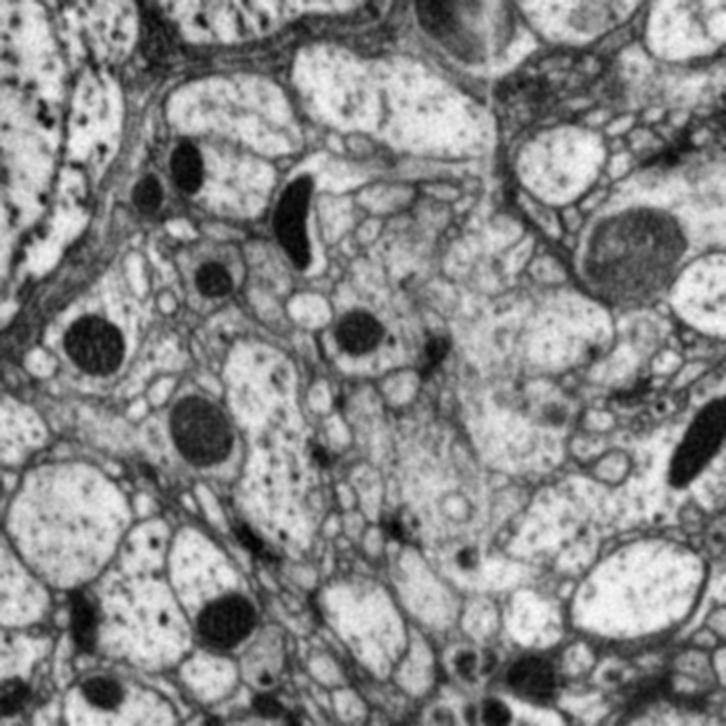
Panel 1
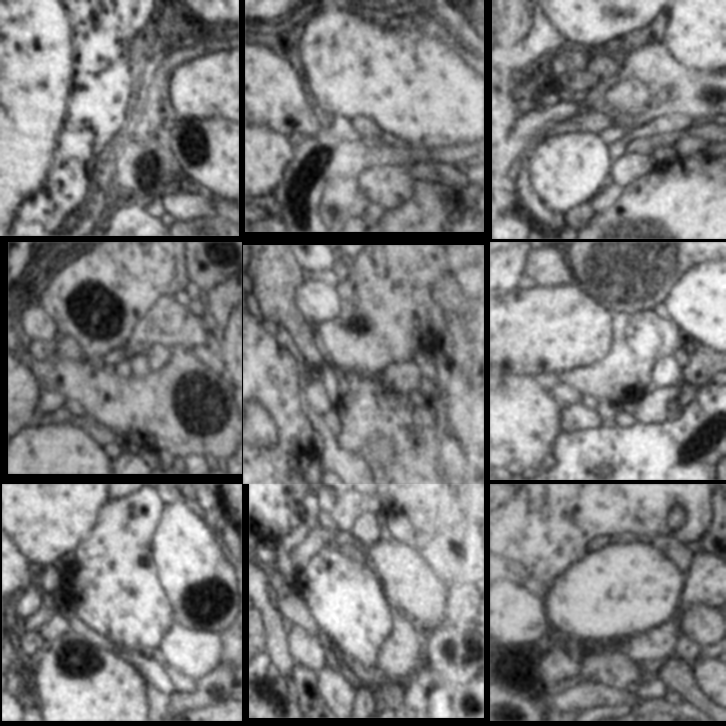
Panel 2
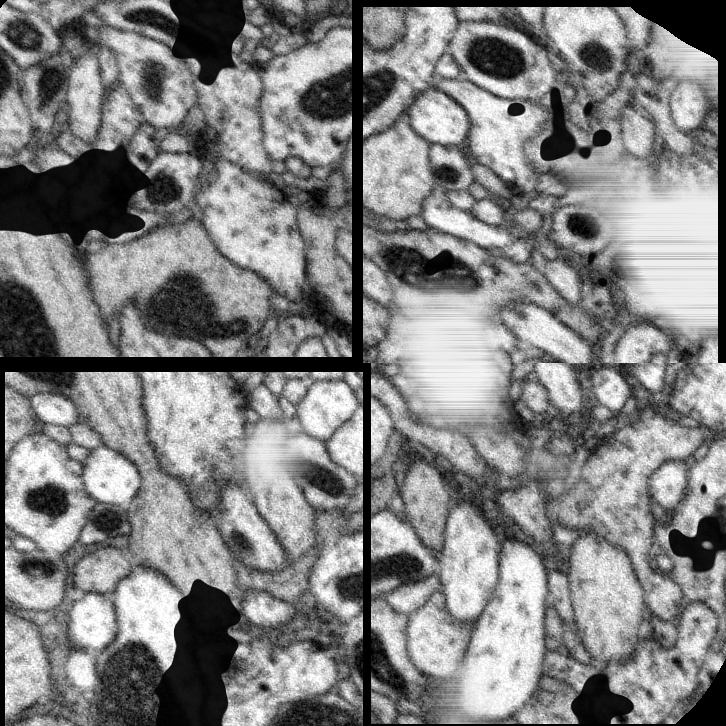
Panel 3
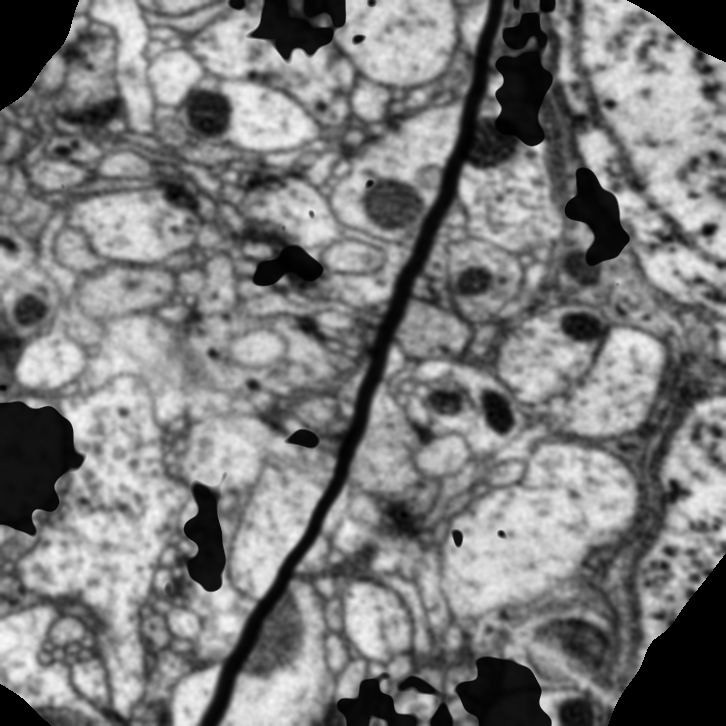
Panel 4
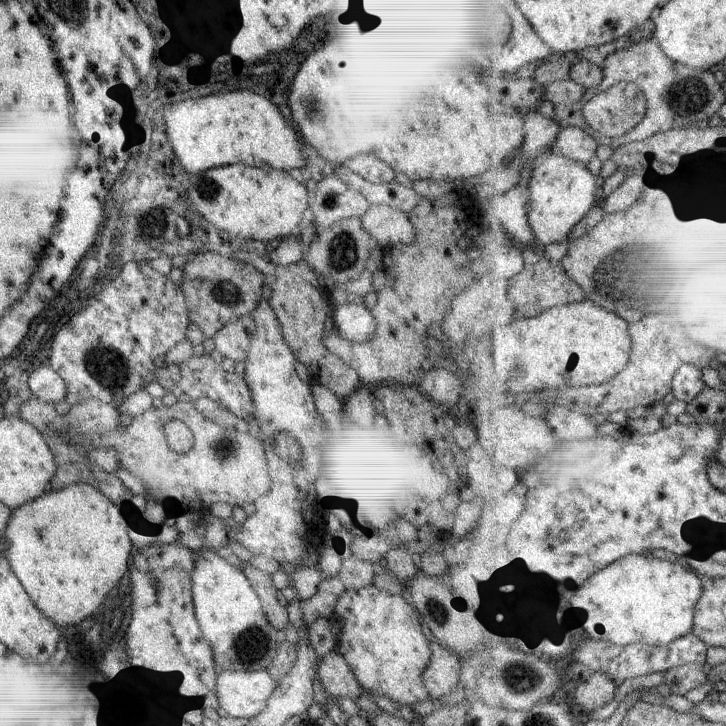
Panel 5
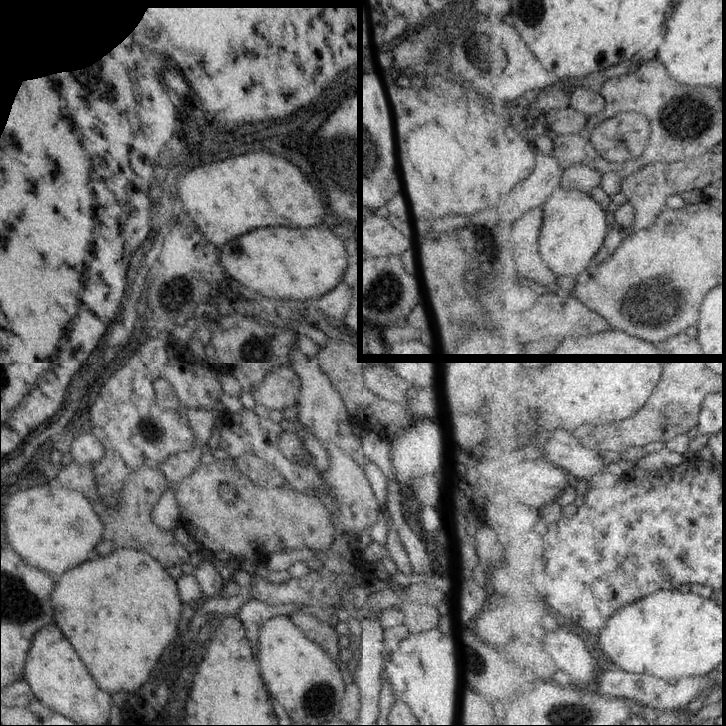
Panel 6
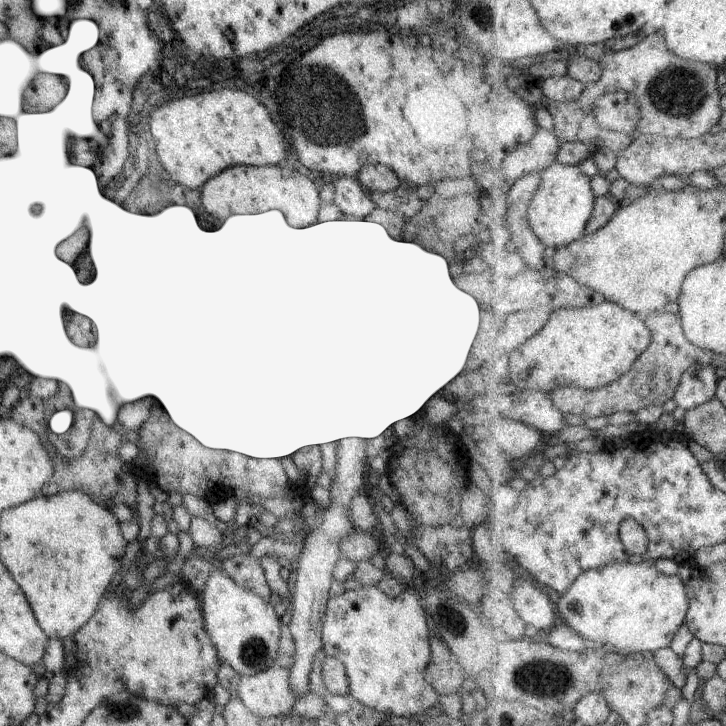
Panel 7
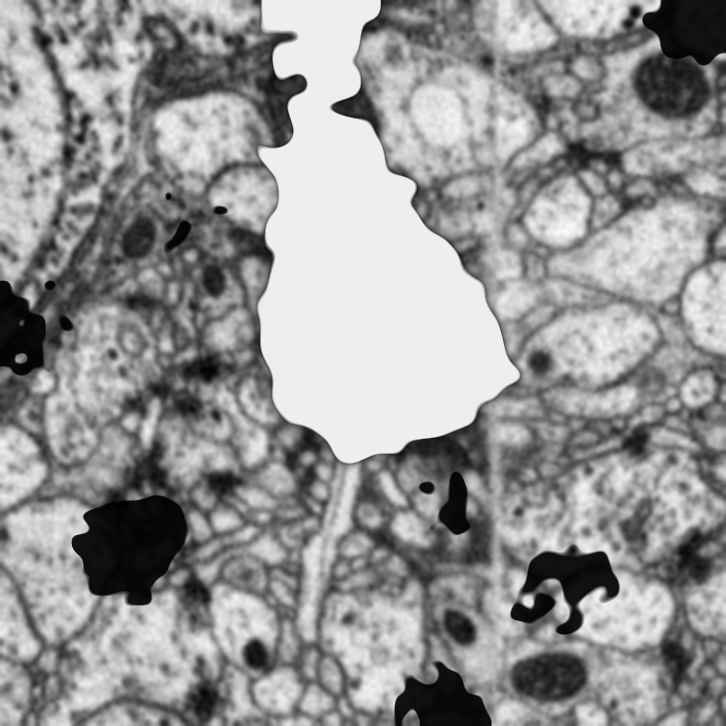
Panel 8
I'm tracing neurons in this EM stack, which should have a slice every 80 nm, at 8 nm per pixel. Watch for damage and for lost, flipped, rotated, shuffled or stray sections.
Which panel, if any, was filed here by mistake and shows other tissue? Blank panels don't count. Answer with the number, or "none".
3

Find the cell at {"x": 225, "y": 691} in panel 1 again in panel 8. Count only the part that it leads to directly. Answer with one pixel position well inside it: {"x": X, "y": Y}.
{"x": 276, "y": 692}

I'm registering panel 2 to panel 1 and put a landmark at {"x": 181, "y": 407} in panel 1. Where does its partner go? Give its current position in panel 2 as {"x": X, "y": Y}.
{"x": 178, "y": 377}

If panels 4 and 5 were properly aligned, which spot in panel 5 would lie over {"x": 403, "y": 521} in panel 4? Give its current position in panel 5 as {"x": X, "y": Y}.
{"x": 465, "y": 219}

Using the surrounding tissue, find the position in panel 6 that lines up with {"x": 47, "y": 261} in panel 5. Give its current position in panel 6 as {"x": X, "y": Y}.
{"x": 74, "y": 334}

